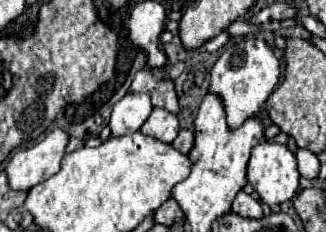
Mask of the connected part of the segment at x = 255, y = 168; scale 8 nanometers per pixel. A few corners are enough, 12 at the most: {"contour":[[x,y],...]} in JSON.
{"contour":[[261,142],[251,150],[247,182],[267,206],[299,190],[295,154]]}

